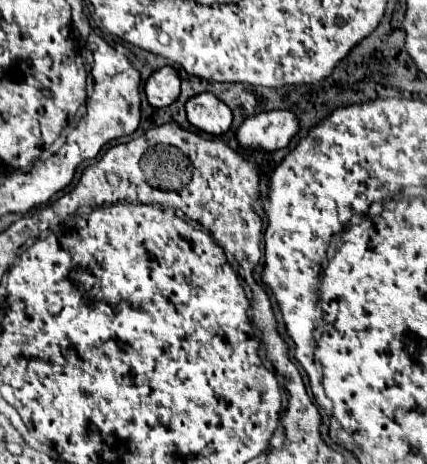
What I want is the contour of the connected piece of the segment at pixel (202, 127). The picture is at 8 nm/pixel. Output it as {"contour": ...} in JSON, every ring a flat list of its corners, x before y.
{"contour":[[211,92,197,94,185,104,187,122,199,132,221,136,231,128,231,110]]}

